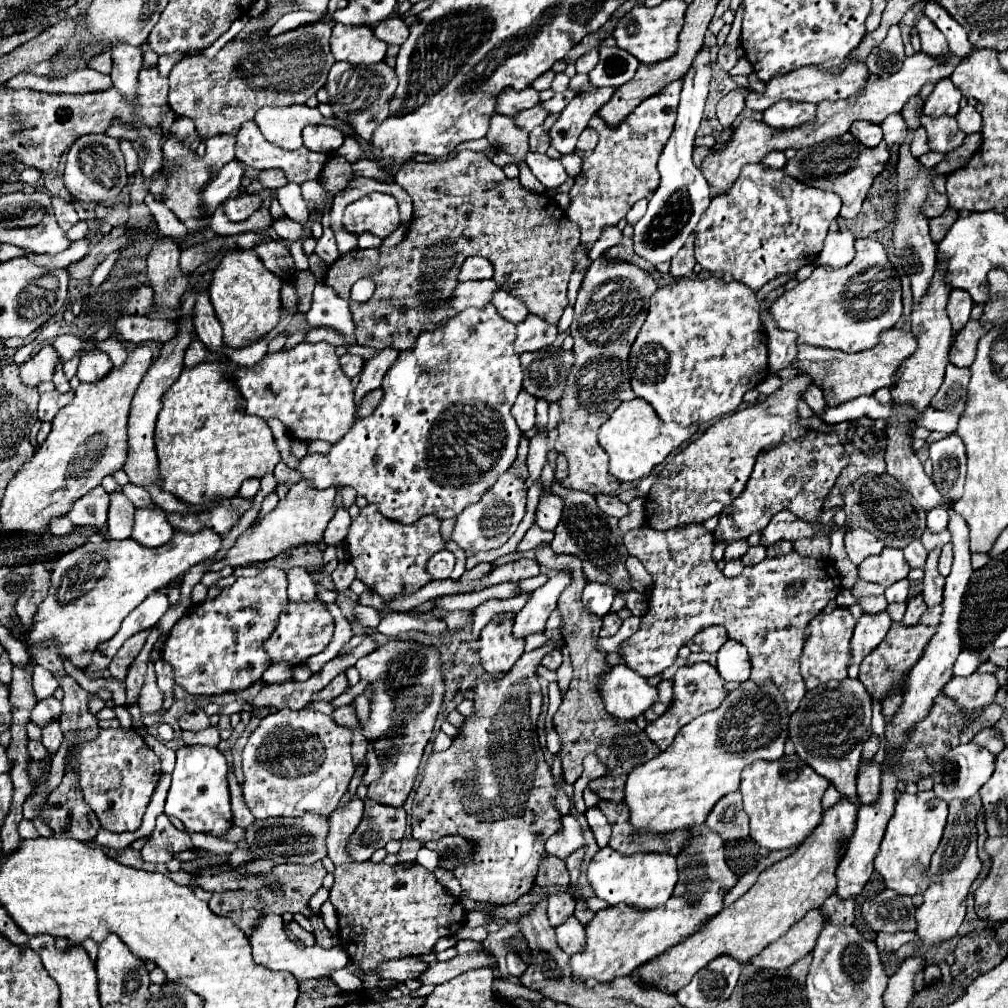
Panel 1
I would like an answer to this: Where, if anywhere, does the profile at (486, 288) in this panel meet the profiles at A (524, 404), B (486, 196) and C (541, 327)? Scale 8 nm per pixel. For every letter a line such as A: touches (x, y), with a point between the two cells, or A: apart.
A: apart
B: touches (449, 298)
C: apart

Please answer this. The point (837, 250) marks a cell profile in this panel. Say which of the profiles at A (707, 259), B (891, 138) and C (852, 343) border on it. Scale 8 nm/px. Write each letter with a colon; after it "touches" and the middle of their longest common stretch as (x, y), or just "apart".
A: touches (821, 248)
B: apart
C: touches (840, 266)

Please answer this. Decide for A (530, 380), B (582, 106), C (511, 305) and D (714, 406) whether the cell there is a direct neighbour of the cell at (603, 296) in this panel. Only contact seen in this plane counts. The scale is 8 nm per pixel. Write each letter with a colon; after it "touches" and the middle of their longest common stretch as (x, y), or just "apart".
A: touches (568, 376)
B: apart
C: apart
D: touches (634, 340)

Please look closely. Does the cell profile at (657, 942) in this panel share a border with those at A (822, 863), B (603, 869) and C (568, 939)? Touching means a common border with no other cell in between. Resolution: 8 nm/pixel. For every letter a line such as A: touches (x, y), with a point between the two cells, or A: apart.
A: touches (685, 937)
B: touches (638, 909)
C: touches (582, 942)

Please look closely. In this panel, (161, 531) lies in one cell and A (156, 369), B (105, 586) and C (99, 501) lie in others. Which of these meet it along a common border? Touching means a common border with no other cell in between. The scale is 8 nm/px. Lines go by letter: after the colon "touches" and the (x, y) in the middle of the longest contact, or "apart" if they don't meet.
A: touches (161, 508)
B: touches (152, 546)
C: apart

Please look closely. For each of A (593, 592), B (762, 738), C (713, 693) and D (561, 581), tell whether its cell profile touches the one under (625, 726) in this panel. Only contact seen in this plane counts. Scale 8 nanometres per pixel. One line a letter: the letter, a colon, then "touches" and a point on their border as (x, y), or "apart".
A: touches (584, 606)
B: touches (631, 770)
C: touches (652, 740)
D: touches (566, 586)

